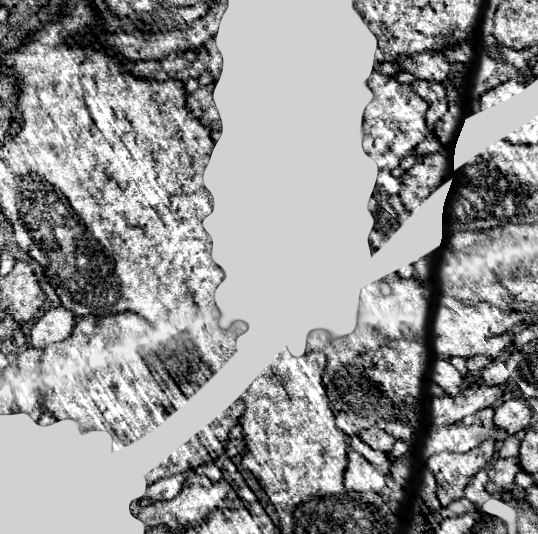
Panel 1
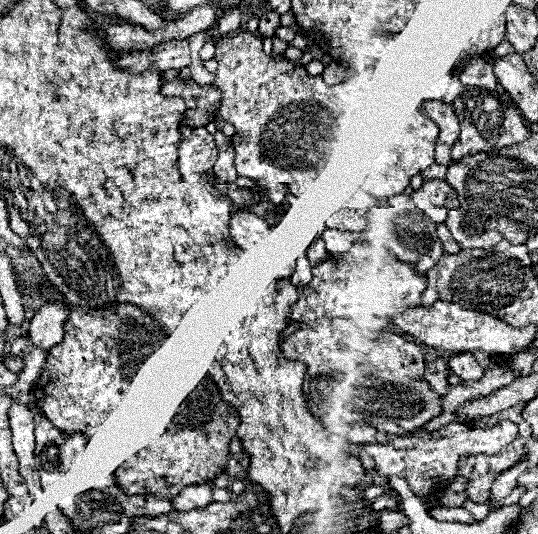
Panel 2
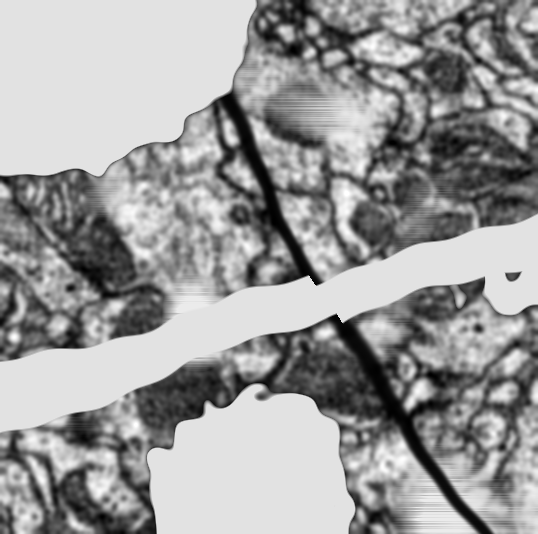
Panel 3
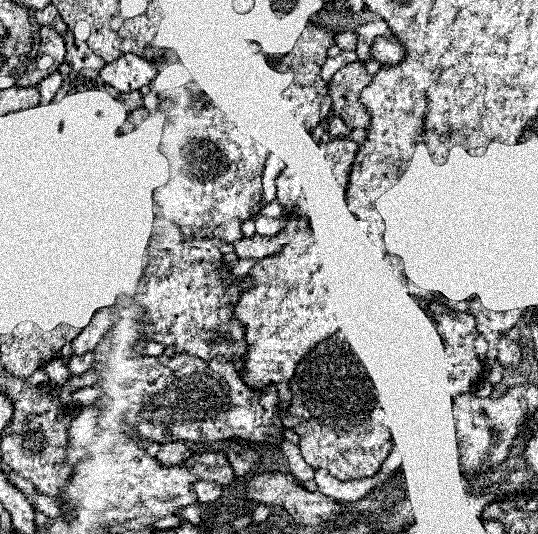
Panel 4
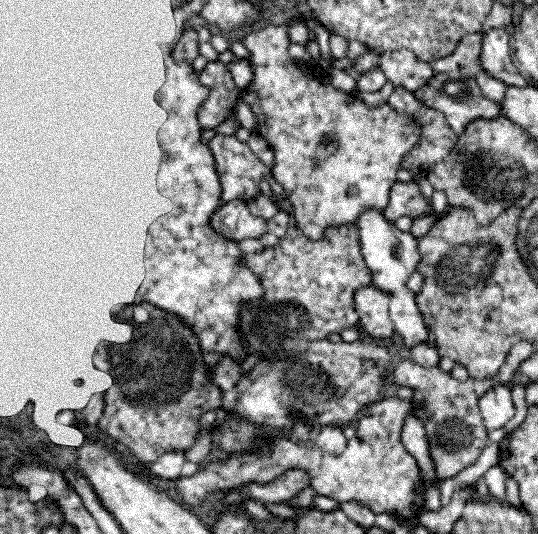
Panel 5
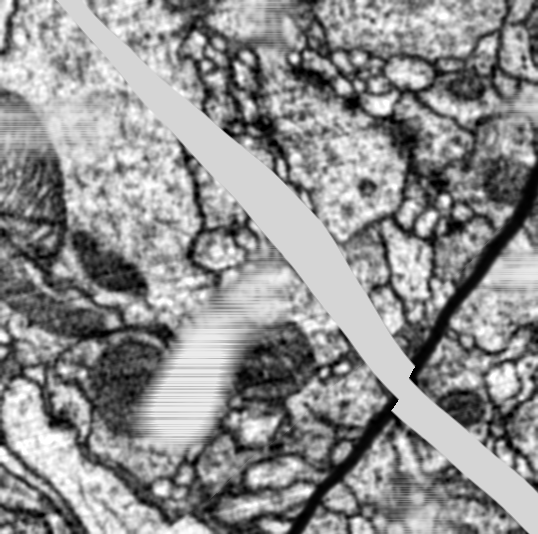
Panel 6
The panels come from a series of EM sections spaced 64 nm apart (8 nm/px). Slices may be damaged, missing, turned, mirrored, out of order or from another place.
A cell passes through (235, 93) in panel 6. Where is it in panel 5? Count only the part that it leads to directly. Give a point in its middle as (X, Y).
(244, 114)

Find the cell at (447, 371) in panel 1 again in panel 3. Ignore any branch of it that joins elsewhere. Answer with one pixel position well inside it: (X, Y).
(407, 367)

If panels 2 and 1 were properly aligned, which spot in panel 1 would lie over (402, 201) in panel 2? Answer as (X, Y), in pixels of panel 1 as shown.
(390, 180)

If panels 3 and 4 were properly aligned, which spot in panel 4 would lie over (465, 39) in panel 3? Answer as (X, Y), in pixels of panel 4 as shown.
(64, 54)

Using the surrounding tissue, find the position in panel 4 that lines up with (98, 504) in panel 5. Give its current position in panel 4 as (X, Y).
(399, 523)

